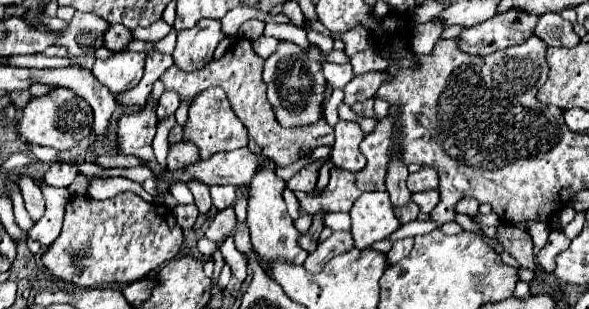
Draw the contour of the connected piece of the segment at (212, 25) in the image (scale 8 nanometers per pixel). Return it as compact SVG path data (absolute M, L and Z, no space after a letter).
M203 19L193 29L177 35L177 47L173 51L175 65L183 71L195 71L213 59L213 51L223 39L219 19Z

